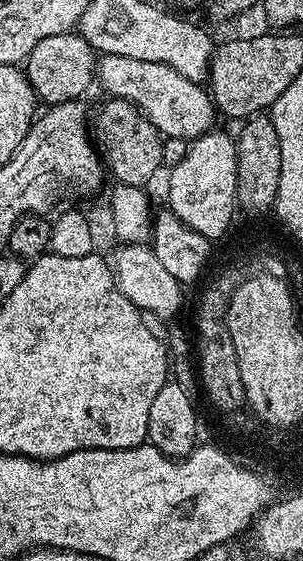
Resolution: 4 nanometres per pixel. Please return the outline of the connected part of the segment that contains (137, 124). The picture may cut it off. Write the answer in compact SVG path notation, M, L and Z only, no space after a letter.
M123 98L106 99L107 103L93 118L93 134L97 146L105 155L105 166L116 179L116 183L125 186L142 187L163 166L164 137L153 123L139 111L138 106Z

